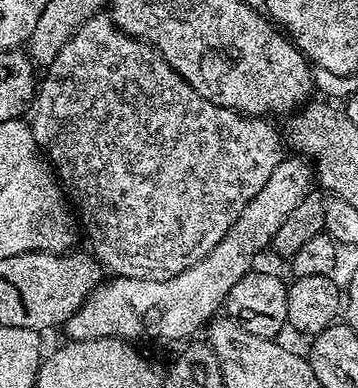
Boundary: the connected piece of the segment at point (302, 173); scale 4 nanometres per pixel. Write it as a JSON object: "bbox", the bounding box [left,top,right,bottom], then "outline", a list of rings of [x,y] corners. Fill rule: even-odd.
{"bbox":[62,158,314,341],"outline":[[[281,158],[274,173],[270,173],[270,178],[266,180],[266,185],[262,185],[262,189],[258,189],[258,193],[244,206],[240,216],[230,225],[230,229],[222,237],[222,241],[218,241],[218,245],[214,245],[214,249],[210,249],[208,256],[202,261],[198,261],[198,265],[190,265],[190,269],[186,269],[182,273],[178,273],[178,277],[170,277],[166,281],[121,279],[119,277],[109,278],[109,283],[108,280],[102,281],[89,293],[84,304],[71,315],[68,322],[63,324],[62,331],[68,334],[67,338],[72,341],[90,341],[91,339],[191,340],[196,335],[195,331],[199,327],[201,330],[208,320],[225,306],[230,289],[234,289],[234,285],[238,285],[238,281],[242,281],[242,277],[246,277],[249,271],[253,270],[255,263],[252,262],[259,257],[260,251],[269,250],[274,233],[278,233],[278,229],[282,229],[282,221],[286,221],[286,217],[290,217],[290,213],[294,213],[294,209],[298,209],[301,201],[306,201],[306,197],[313,194],[314,175],[309,164],[303,158],[291,158]]]}

